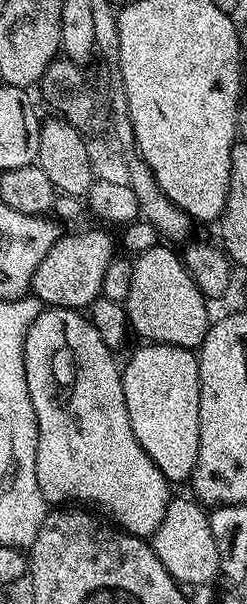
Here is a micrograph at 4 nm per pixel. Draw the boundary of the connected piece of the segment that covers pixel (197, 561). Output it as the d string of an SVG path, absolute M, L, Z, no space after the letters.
M172 496L171 502L167 505L165 519L159 524L157 531L151 534L149 544L151 550L157 555L157 559L161 559L165 571L169 571L171 578L179 582L180 586L210 585L220 576L217 543L213 539L213 531L209 527L208 510L198 500L188 497Z

